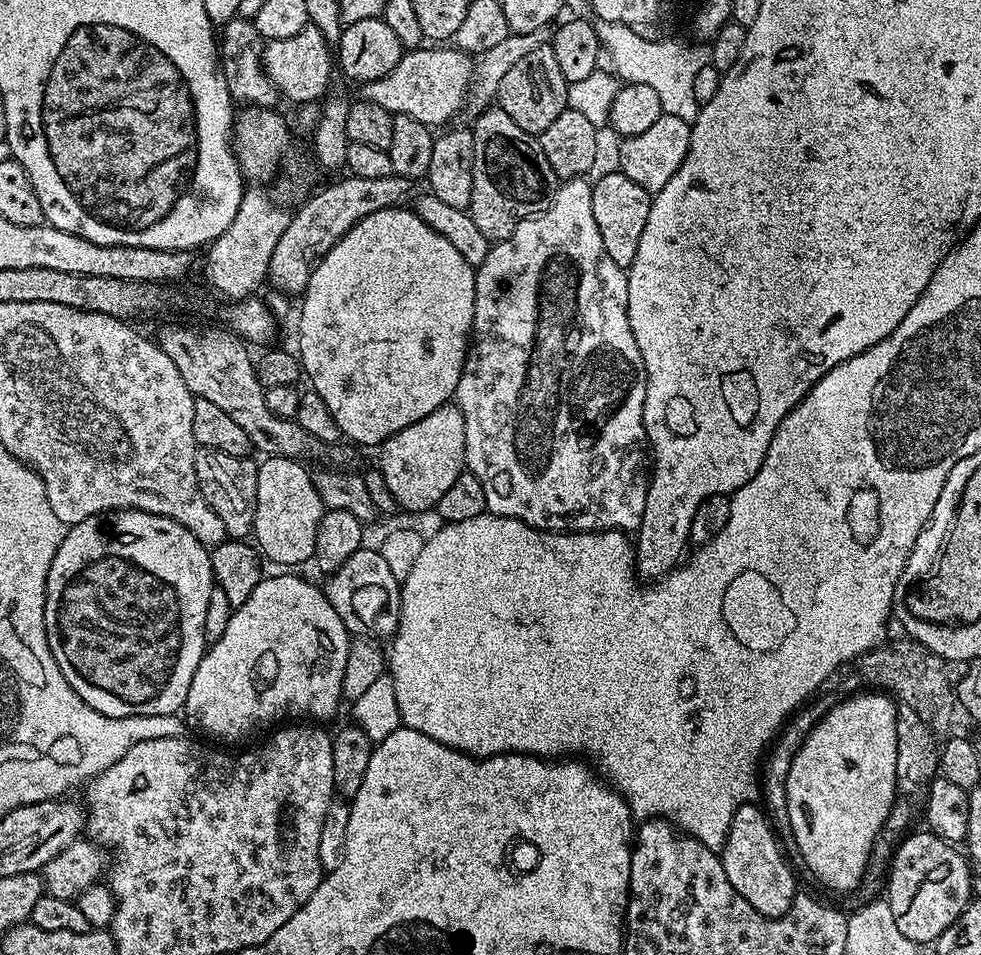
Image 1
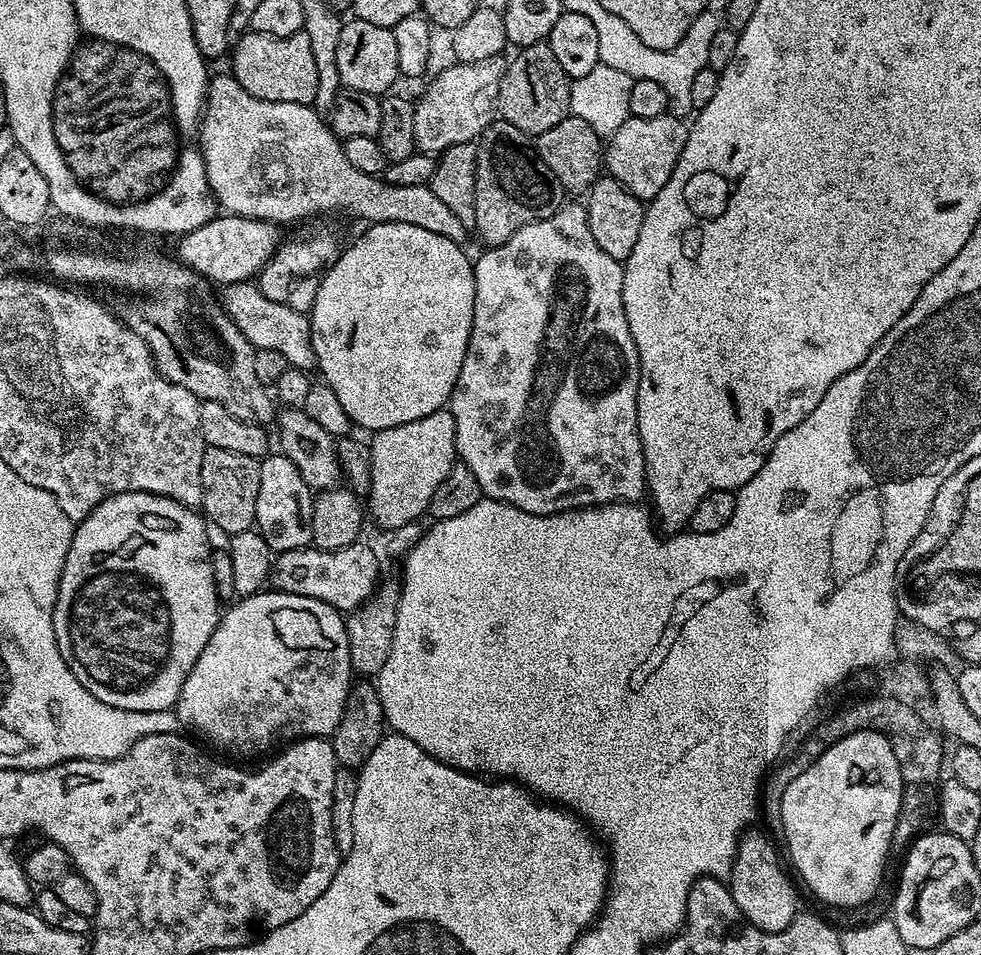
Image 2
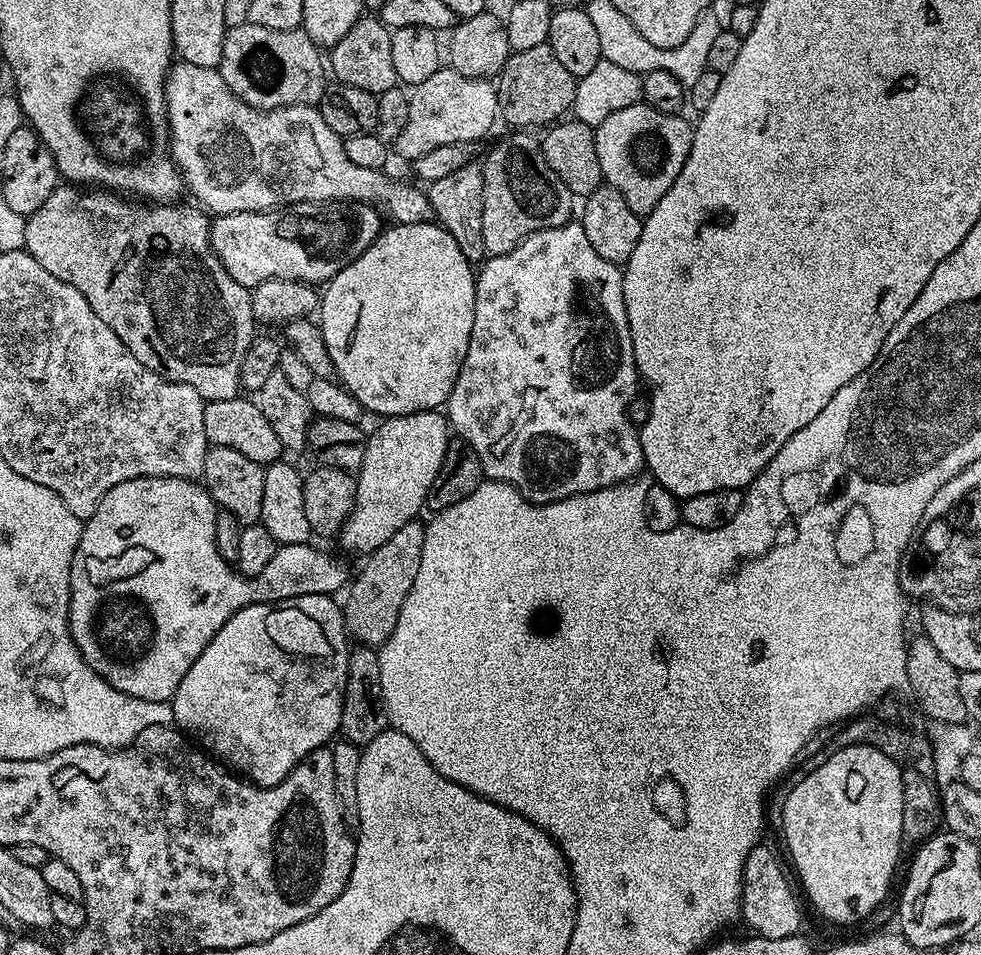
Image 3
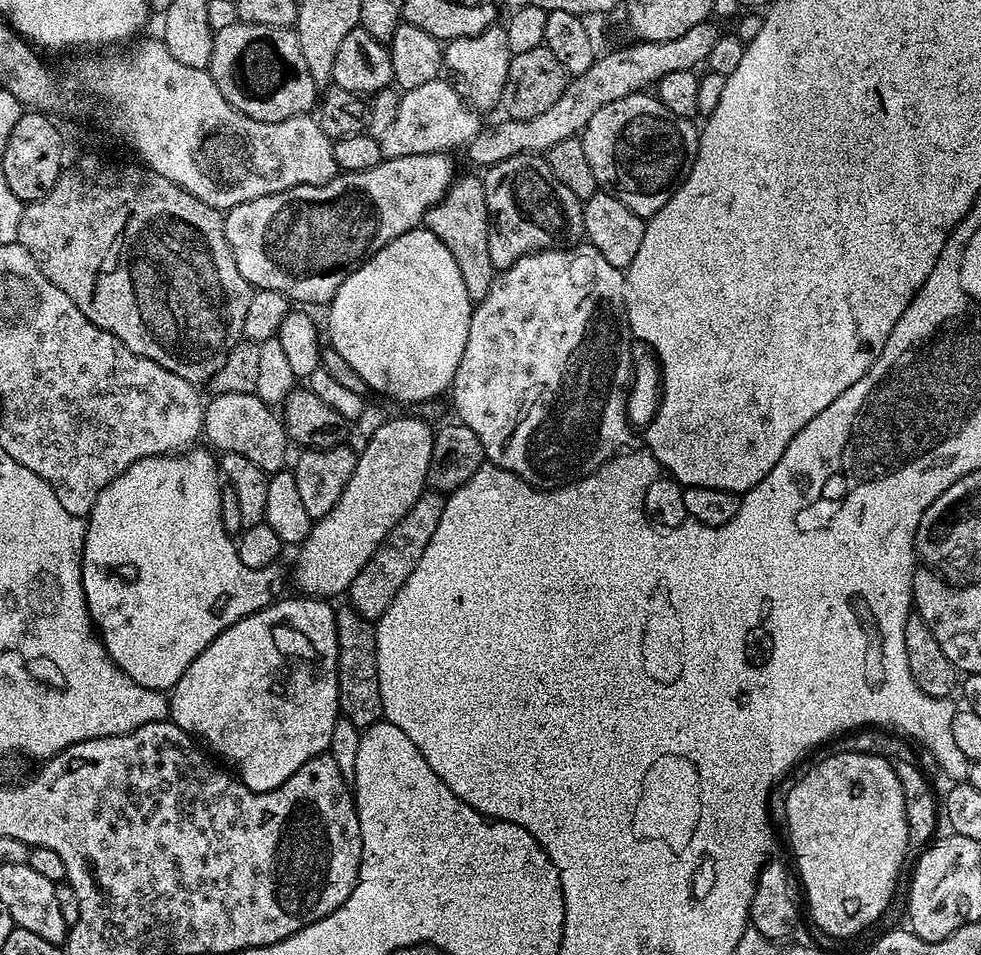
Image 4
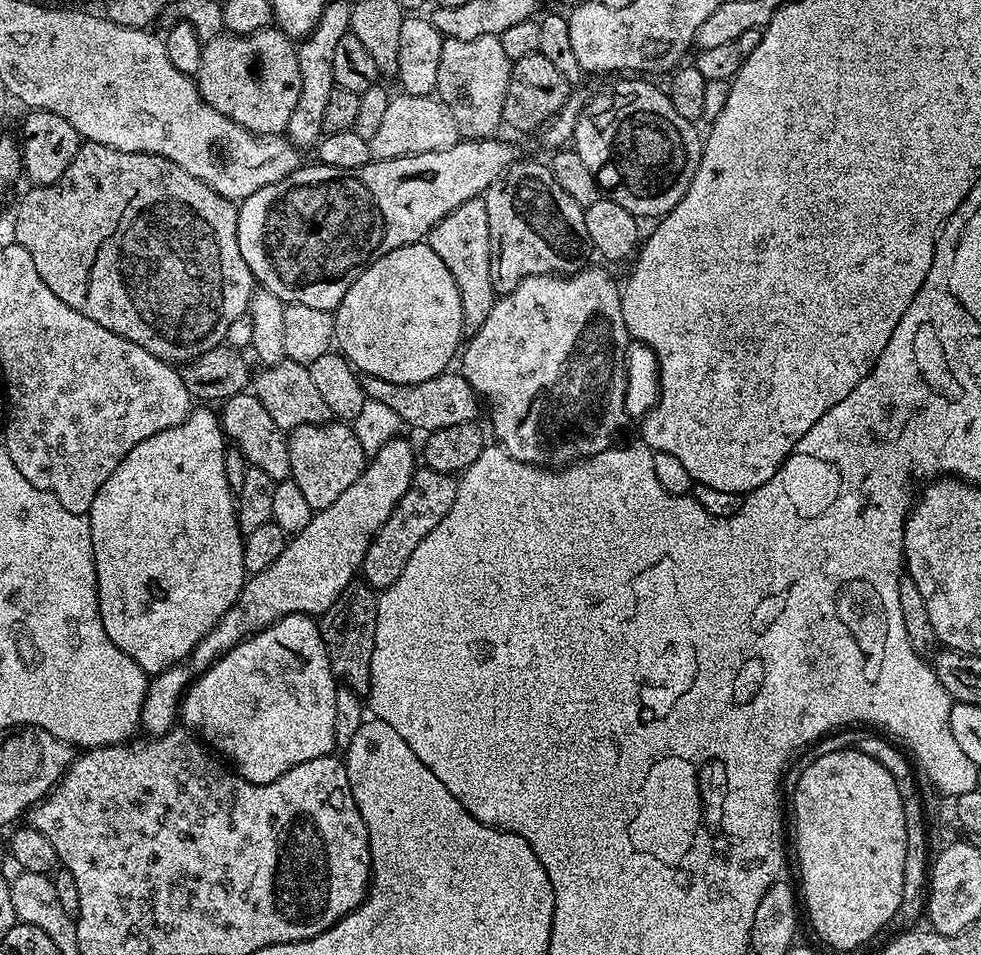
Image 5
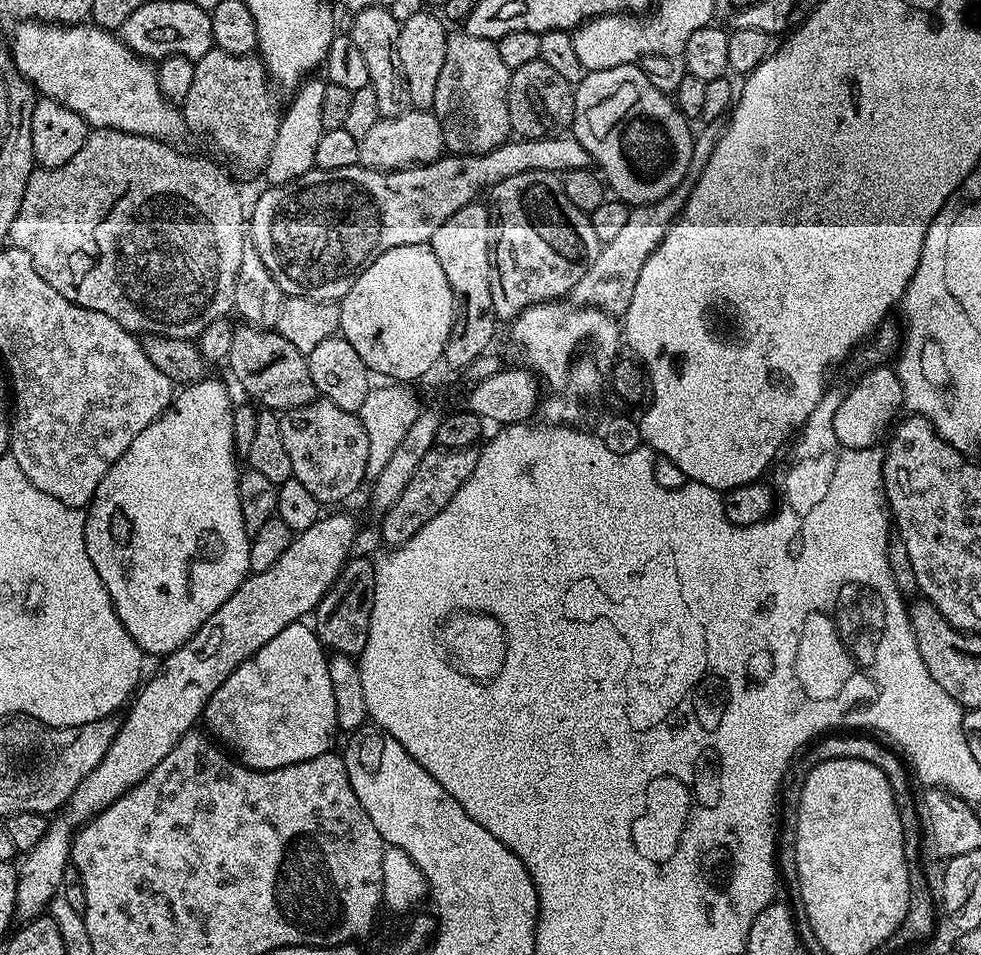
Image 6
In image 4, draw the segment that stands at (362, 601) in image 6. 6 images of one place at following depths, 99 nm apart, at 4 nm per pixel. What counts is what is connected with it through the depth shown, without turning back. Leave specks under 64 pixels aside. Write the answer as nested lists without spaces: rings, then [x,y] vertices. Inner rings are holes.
[[[350,606],[336,608],[336,633],[338,634],[338,690],[340,691],[340,714],[358,729],[369,728],[382,718],[384,707],[380,701],[380,683],[376,675],[376,626],[373,621],[362,618]]]

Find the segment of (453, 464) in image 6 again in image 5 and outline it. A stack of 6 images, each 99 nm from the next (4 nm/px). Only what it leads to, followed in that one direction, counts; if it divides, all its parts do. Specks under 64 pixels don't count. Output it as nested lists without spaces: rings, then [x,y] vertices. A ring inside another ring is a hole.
[[[427,466],[417,467],[406,494],[402,494],[390,518],[382,522],[382,526],[372,537],[364,559],[363,580],[374,590],[383,590],[398,582],[398,574],[406,570],[406,562],[410,562],[410,554],[414,554],[418,542],[422,542],[422,538],[426,538],[426,534],[430,534],[430,530],[434,530],[434,526],[438,526],[438,522],[442,522],[446,514],[450,514],[450,506],[454,506],[457,494],[458,480],[455,475]]]

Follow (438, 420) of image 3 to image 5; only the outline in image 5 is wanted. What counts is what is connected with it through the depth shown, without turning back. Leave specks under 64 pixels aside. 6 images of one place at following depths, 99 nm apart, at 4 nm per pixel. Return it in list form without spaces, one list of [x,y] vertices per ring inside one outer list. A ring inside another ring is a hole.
[[[395,438],[381,448],[365,463],[364,473],[356,479],[329,507],[321,508],[306,526],[306,530],[295,533],[288,545],[266,570],[253,572],[245,579],[244,589],[234,606],[226,612],[216,625],[198,642],[190,657],[191,663],[208,668],[217,658],[240,644],[248,636],[269,628],[287,616],[302,614],[319,618],[346,590],[348,583],[357,579],[364,567],[366,550],[372,537],[390,518],[394,506],[406,494],[412,475],[418,467],[418,452],[403,438]]]

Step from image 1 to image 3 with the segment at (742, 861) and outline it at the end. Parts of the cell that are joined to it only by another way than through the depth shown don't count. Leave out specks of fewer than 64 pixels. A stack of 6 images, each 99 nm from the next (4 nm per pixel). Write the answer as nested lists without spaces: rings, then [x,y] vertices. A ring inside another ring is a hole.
[[[767,843],[757,844],[744,863],[744,885],[742,886],[742,898],[740,899],[740,911],[743,923],[748,923],[753,933],[766,938],[790,938],[801,931],[800,928],[800,904],[796,901],[797,889],[788,885],[788,876],[780,869],[780,856],[772,848],[767,848]]]

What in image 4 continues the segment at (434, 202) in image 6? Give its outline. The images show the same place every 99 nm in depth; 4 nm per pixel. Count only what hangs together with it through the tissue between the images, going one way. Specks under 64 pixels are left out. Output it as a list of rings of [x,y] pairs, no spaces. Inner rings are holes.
[[[435,152],[434,154],[410,154],[406,158],[387,158],[380,161],[374,170],[358,170],[357,172],[340,172],[330,182],[321,184],[299,184],[290,190],[282,190],[278,194],[266,194],[262,198],[254,198],[250,202],[242,202],[238,206],[227,209],[224,217],[224,229],[226,238],[230,242],[230,250],[234,254],[234,262],[238,262],[238,274],[246,278],[246,282],[251,284],[253,289],[263,290],[265,292],[280,292],[287,296],[289,301],[296,302],[301,300],[301,305],[312,306],[308,304],[327,305],[332,299],[332,295],[346,282],[346,278],[354,270],[358,270],[362,264],[365,264],[382,246],[394,242],[402,234],[406,234],[412,228],[421,227],[426,210],[434,206],[444,195],[448,193],[448,188],[452,185],[454,177],[457,175],[456,168],[452,165],[453,157],[446,152]]]

